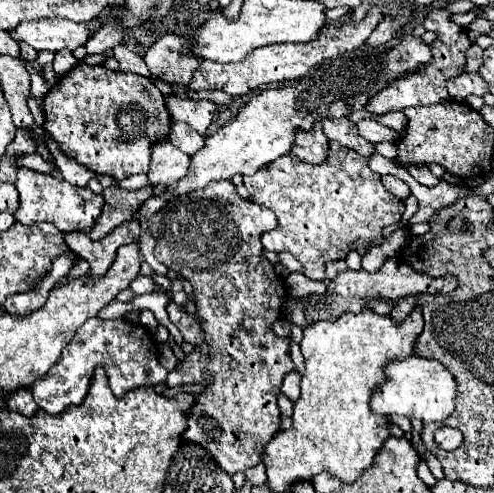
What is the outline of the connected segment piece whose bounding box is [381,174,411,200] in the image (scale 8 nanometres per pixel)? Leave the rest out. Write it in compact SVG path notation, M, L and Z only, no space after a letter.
M381 176L381 182L383 182L383 186L385 186L385 190L387 192L391 192L395 198L401 198L401 200L405 200L407 196L411 196L411 192L409 192L409 186L405 184L405 182L401 182L399 178L395 178L395 176Z

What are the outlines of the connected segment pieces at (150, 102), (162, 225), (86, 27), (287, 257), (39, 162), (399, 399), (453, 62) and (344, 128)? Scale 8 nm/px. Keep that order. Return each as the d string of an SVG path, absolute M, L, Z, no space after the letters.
M77 64L43 98L43 130L59 144L59 148L89 168L95 174L107 174L115 180L123 180L131 174L147 174L151 164L151 148L155 142L165 140L171 130L171 116L165 106L165 96L153 84L151 78L131 72L109 72L103 66Z
M219 180L211 182L211 186L205 186L203 190L193 190L191 194L171 198L163 210L147 220L125 222L123 226L115 228L115 232L111 232L113 236L131 236L131 242L139 242L139 236L149 230L157 240L155 258L169 270L189 280L195 290L197 314L203 320L207 340L181 362L177 362L177 366L167 376L167 386L185 384L187 378L191 384L197 384L197 378L203 378L205 390L197 396L191 410L185 414L189 426L183 432L183 440L203 446L213 462L229 476L239 470L245 472L263 460L263 448L271 436L281 430L277 394L281 390L283 376L295 368L289 356L289 340L277 338L269 330L269 326L281 316L281 302L287 296L283 278L277 276L273 264L261 256L261 234L273 230L275 226L277 218L271 210L241 198L233 182Z
M53 18L53 20L31 20L31 22L21 22L11 36L17 42L27 42L35 50L51 50L59 52L63 48L75 50L83 46L97 30L101 28L99 20L91 22L73 22L73 20L63 20L63 18Z
M283 252L279 254L279 259L290 273L303 272L302 264L293 255Z
M39 153L25 154L22 157L17 157L15 161L19 166L30 164L32 170L44 174L52 174L57 169L55 164L46 161Z
M407 356L405 360L394 360L385 366L386 381L379 385L371 399L371 410L379 416L405 416L421 422L443 422L453 412L455 380L443 364L419 356Z
M433 8L427 18L423 20L423 26L437 34L437 40L431 44L431 62L423 64L419 70L411 70L409 74L403 74L401 78L391 80L375 98L371 98L365 106L365 110L375 114L385 114L391 110L403 110L407 106L431 106L439 104L443 100L449 100L445 82L453 76L459 76L465 66L465 52L471 46L471 40L467 36L467 30L449 22L449 14L445 8Z
M349 116L343 118L325 118L323 122L323 130L327 134L329 140L339 142L341 146L347 146L355 152L359 152L361 156L371 156L373 154L373 144L369 144L367 140L363 140L357 132L357 124L349 120Z

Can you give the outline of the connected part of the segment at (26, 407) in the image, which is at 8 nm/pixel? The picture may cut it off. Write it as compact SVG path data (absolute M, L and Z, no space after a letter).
M19 388L19 390L11 392L7 396L7 408L15 410L15 412L19 412L23 416L31 416L31 414L35 414L39 410L33 396L31 396L31 392L29 392L29 388Z

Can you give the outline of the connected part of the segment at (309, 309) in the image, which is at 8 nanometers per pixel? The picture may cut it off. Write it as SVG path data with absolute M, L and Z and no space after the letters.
M391 258L387 260L375 274L369 274L365 270L345 270L339 272L335 276L335 280L331 280L331 284L327 286L325 294L311 294L307 298L303 298L303 302L307 302L309 306L305 306L305 314L309 320L319 322L319 320L333 320L339 318L345 312L351 314L359 314L361 310L373 310L377 314L389 314L395 306L395 302L403 296L411 296L411 294L447 294L451 290L457 288L457 280L455 276L447 274L441 278L429 278L423 272L415 272L411 266Z

